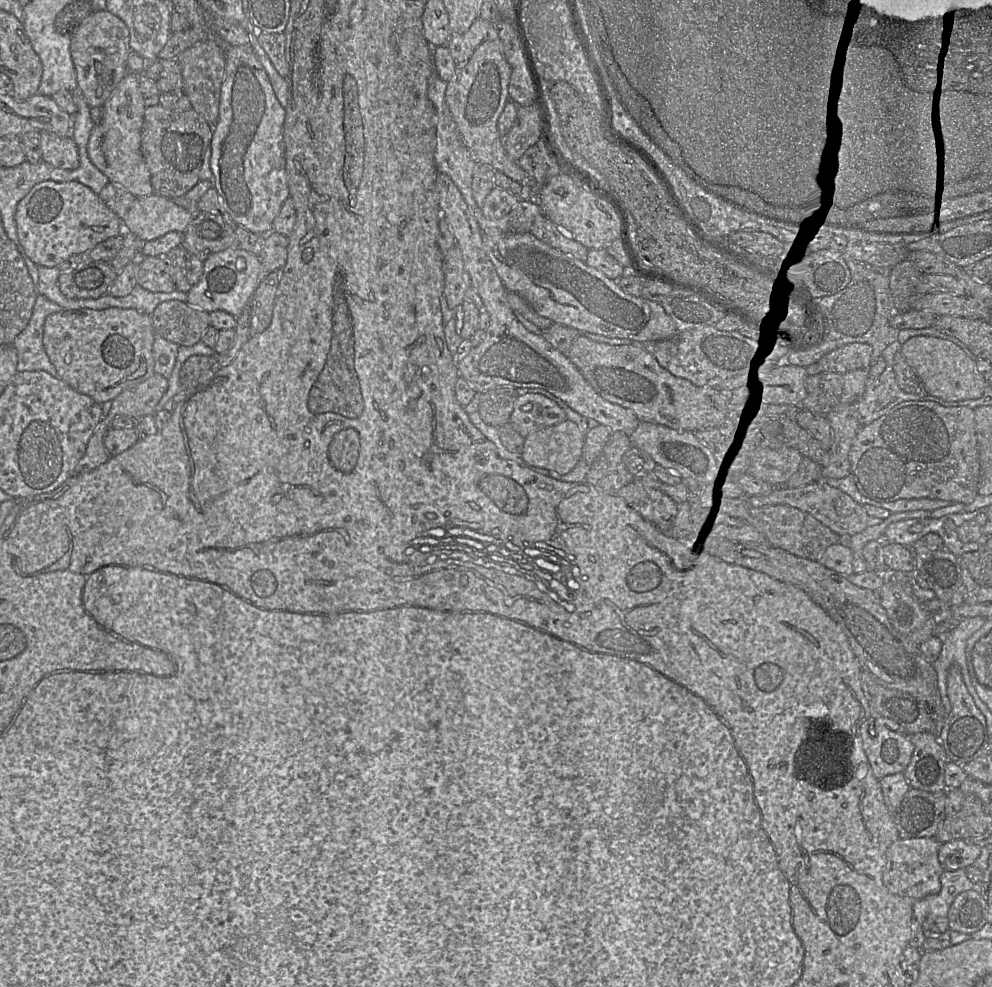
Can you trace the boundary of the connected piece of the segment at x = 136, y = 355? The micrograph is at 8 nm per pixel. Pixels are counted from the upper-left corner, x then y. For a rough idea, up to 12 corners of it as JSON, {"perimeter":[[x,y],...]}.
{"perimeter":[[62,310],[43,344],[99,404],[154,372],[151,315]]}

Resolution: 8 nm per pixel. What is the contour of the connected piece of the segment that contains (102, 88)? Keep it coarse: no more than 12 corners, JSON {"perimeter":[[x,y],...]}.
{"perimeter":[[94,12],[71,36],[78,88],[103,107],[127,73],[125,23]]}

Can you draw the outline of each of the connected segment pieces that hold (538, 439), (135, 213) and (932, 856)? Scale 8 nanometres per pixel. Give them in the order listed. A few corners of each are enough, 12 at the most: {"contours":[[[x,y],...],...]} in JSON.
{"contours":[[[572,421],[529,434],[522,458],[570,473],[585,435]],[[138,197],[122,219],[142,241],[184,233],[193,215],[172,199]],[[934,837],[894,841],[883,883],[914,900],[937,894],[944,872]]]}

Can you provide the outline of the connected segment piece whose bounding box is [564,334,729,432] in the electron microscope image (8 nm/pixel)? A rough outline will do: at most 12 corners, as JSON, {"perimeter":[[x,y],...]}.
{"perimeter":[[580,334],[564,355],[640,422],[720,428],[727,393]]}

